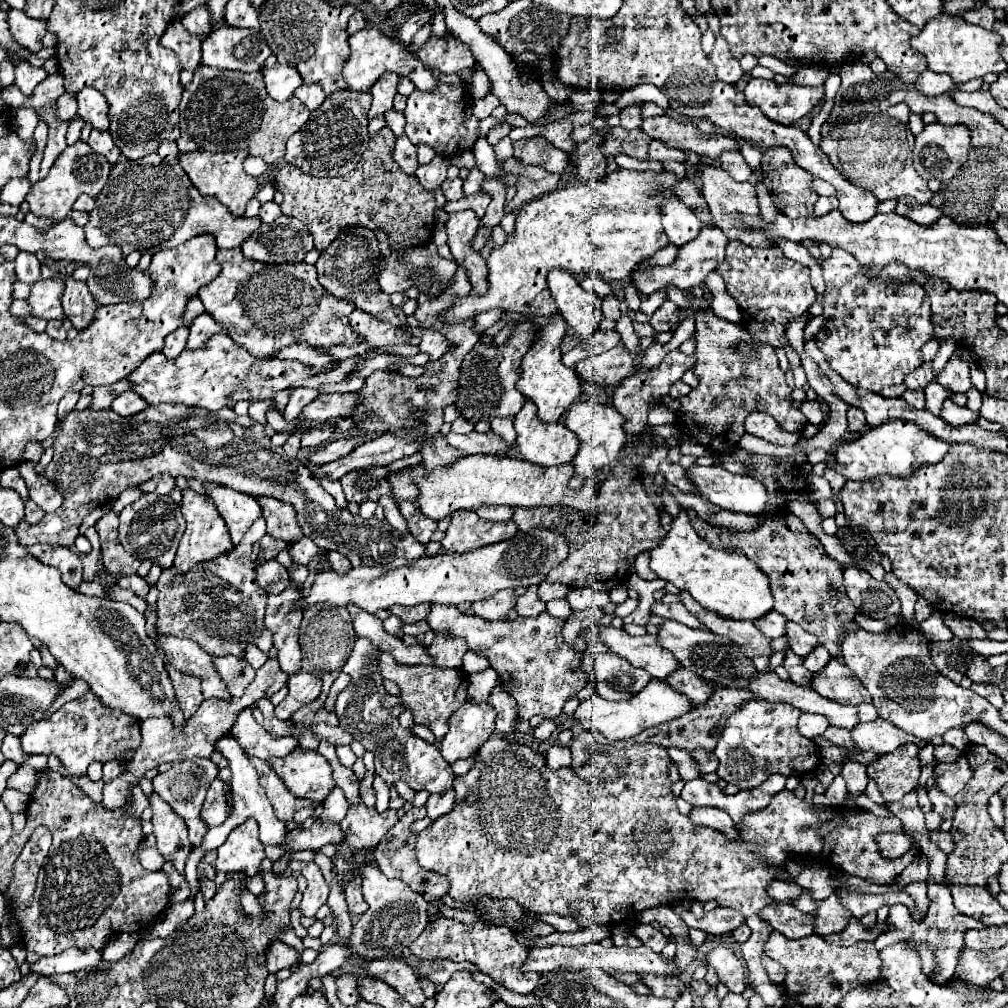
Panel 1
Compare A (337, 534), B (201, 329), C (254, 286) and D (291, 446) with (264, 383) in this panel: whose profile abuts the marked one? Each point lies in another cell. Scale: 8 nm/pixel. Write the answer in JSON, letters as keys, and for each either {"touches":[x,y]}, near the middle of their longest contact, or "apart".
{"A":{"touches":[190,406]},"B":{"touches":[204,344]},"C":{"touches":[244,346]},"D":"apart"}

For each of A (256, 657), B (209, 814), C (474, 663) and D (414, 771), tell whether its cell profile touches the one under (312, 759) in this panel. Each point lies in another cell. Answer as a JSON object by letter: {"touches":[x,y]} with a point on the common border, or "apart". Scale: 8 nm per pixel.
{"A":"apart","B":"apart","C":"apart","D":"apart"}

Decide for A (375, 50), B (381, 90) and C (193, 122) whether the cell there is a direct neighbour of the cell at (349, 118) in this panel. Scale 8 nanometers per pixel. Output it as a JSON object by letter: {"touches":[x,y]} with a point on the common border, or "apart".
{"A":{"touches":[358,91]},"B":{"touches":[370,106]},"C":{"touches":[294,133]}}

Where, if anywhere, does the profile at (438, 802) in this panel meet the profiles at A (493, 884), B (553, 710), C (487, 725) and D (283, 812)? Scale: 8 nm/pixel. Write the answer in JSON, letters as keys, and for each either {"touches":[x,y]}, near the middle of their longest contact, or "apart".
{"A":{"touches":[453,805]},"B":"apart","C":"apart","D":"apart"}

